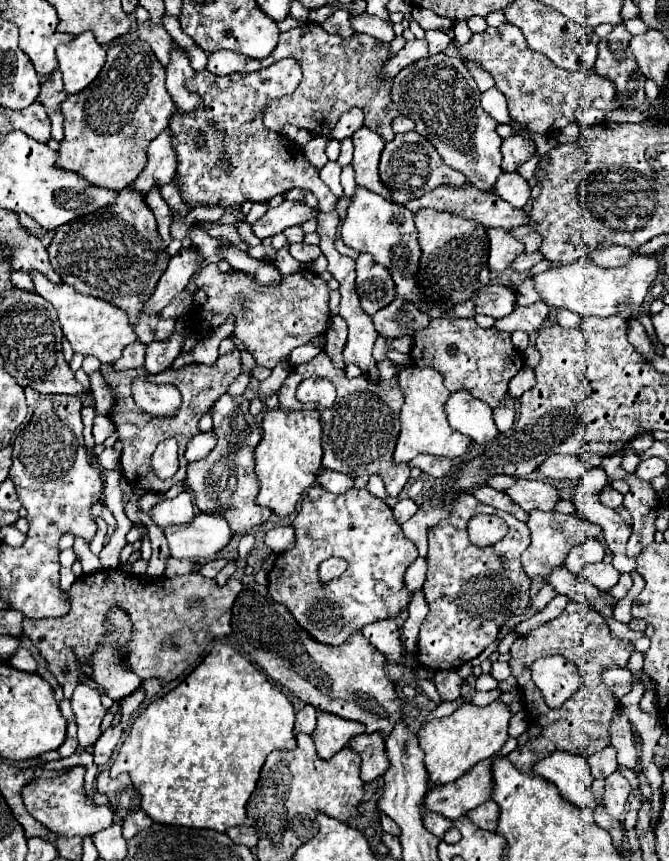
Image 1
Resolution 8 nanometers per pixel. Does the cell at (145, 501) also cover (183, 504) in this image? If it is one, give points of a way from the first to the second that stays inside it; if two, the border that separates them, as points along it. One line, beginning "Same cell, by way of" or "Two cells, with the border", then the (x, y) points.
Two cells, with the border (149, 513), (152, 511), (154, 506), (156, 506), (159, 502), (162, 502), (164, 499), (166, 499)

